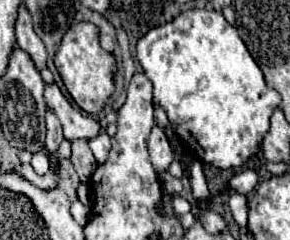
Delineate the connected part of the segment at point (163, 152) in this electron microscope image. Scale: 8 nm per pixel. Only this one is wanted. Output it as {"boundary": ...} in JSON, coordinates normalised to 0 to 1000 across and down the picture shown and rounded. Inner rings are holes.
{"boundary":[[[531,521],[524,554],[517,554],[517,588],[510,588],[510,621],[517,621],[517,663],[524,663],[524,688],[545,721],[572,721],[586,679],[600,671],[600,638],[586,621],[586,596],[566,563],[566,546]]]}

